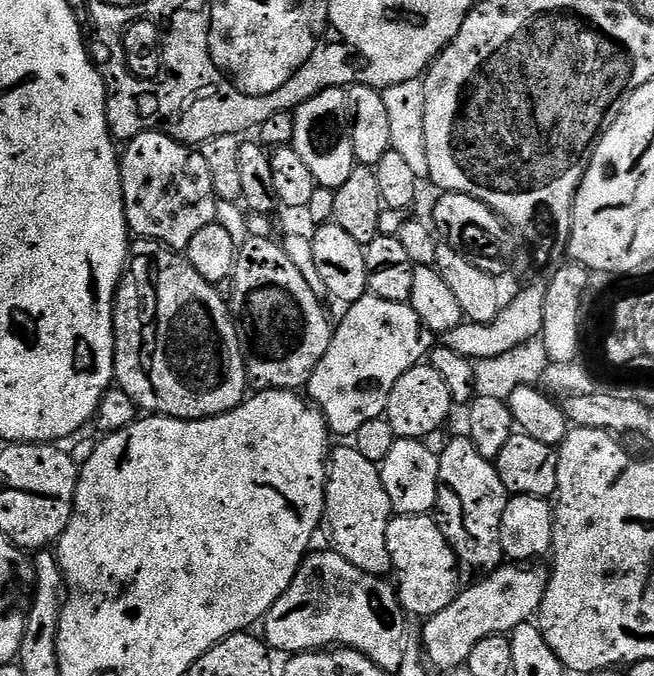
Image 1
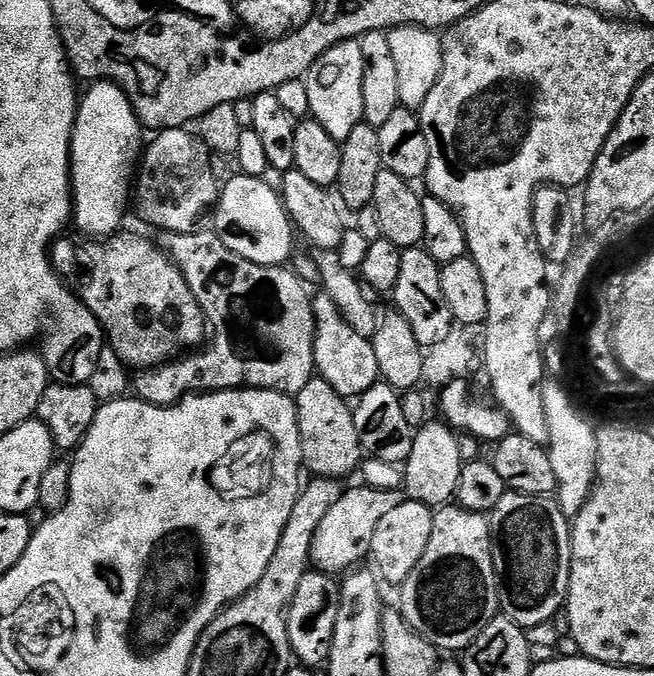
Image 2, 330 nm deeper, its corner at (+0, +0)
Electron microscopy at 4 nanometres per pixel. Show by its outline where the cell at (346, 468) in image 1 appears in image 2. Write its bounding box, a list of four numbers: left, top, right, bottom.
[296,378,362,478]

